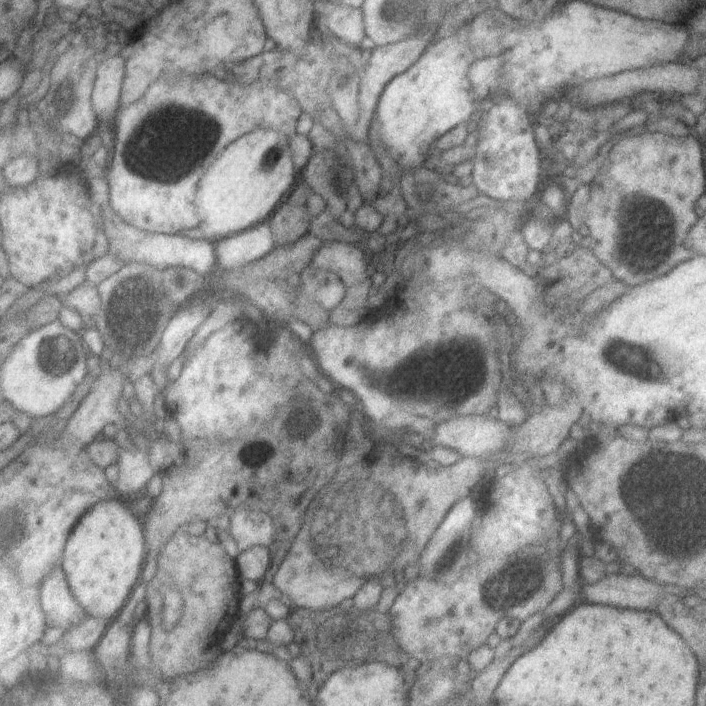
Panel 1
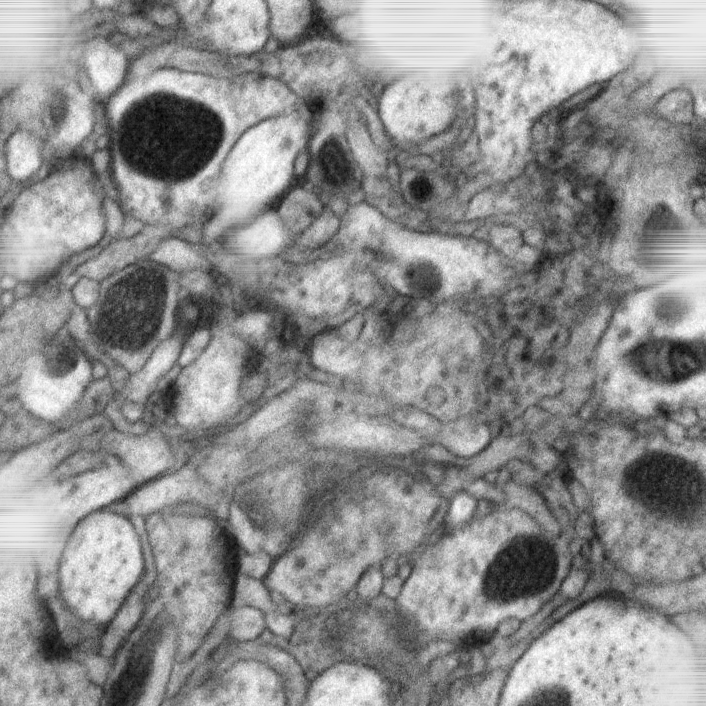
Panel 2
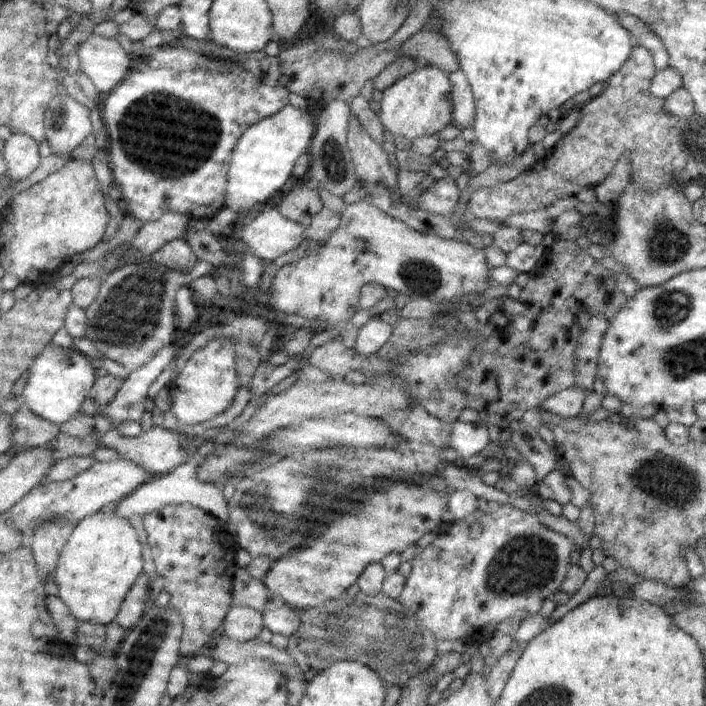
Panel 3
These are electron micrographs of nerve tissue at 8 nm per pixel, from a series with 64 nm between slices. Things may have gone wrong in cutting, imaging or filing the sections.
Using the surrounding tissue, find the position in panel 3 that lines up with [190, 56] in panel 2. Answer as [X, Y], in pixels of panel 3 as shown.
[190, 56]

